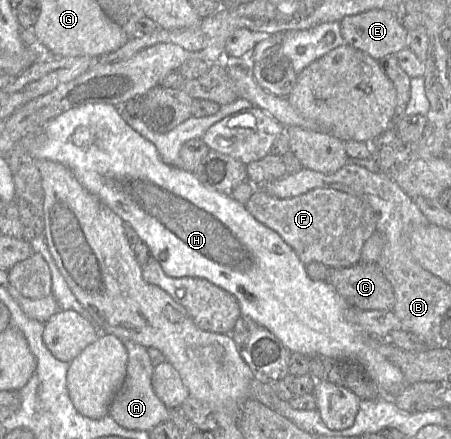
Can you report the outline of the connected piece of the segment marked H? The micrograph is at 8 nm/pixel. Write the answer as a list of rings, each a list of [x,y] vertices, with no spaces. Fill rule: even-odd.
[[[96,103],[96,104],[85,104],[79,107],[72,108],[70,110],[65,111],[64,113],[58,115],[56,118],[50,120],[44,127],[44,129],[35,135],[29,135],[25,136],[24,138],[20,139],[22,145],[27,149],[29,154],[36,160],[36,159],[44,159],[44,160],[50,160],[54,162],[58,162],[60,164],[63,164],[66,166],[68,169],[71,170],[71,172],[74,174],[76,179],[91,193],[96,195],[101,199],[102,202],[104,202],[109,208],[111,208],[118,216],[122,218],[122,220],[130,224],[138,233],[141,241],[145,242],[147,246],[150,248],[154,258],[161,264],[162,269],[164,272],[171,277],[176,277],[176,278],[181,278],[181,277],[197,277],[197,278],[204,278],[208,280],[209,282],[221,287],[222,289],[226,290],[230,294],[236,297],[239,305],[240,305],[240,310],[241,310],[241,317],[246,317],[250,318],[254,322],[256,322],[258,325],[266,328],[269,330],[275,337],[277,337],[282,344],[292,353],[292,352],[297,352],[300,353],[308,358],[312,357],[326,357],[326,358],[332,358],[332,359],[345,359],[345,360],[350,360],[353,362],[358,363],[361,365],[369,374],[369,376],[383,389],[385,390],[386,394],[389,396],[389,398],[394,399],[398,394],[400,394],[407,386],[407,382],[405,381],[404,375],[402,371],[399,369],[398,366],[390,362],[387,358],[385,358],[379,351],[378,351],[378,341],[382,341],[385,339],[379,339],[376,337],[370,336],[367,332],[365,332],[361,327],[358,325],[355,325],[351,322],[349,322],[346,319],[346,311],[350,308],[350,304],[348,301],[342,297],[334,288],[331,286],[327,281],[315,281],[312,280],[308,277],[307,272],[306,272],[306,265],[299,259],[295,251],[292,249],[291,246],[289,246],[282,238],[281,236],[275,232],[274,230],[270,229],[269,227],[265,226],[264,224],[260,223],[258,220],[255,219],[255,217],[247,210],[246,206],[244,204],[239,203],[235,199],[232,198],[232,196],[223,194],[217,191],[210,190],[206,188],[195,176],[193,172],[188,172],[183,169],[180,169],[178,167],[166,164],[162,161],[156,147],[146,140],[144,137],[142,137],[139,133],[137,133],[134,129],[132,129],[124,120],[123,117],[121,116],[119,110],[117,107],[109,105],[109,104],[104,104],[104,103]]]

